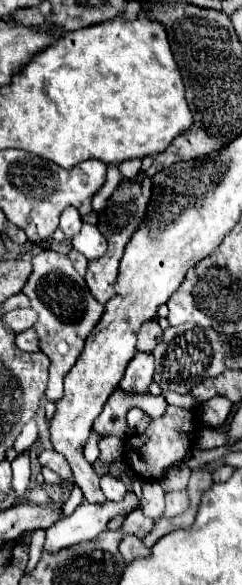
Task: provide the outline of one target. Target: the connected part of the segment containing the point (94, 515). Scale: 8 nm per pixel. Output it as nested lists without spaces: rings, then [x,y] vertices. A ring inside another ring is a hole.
[[[127,492],[127,496],[121,502],[109,502],[109,500],[103,504],[83,502],[71,516],[61,518],[55,526],[47,528],[45,550],[57,552],[73,544],[93,540],[107,528],[107,524],[113,518],[125,516],[135,508],[139,508],[139,498],[133,492]]]

